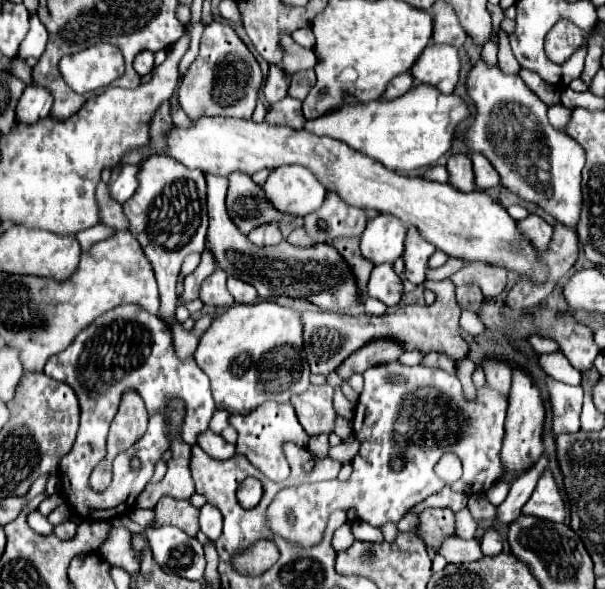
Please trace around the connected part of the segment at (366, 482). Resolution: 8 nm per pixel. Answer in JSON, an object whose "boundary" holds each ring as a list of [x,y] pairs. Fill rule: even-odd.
{"boundary":[[[388,363],[378,365],[364,371],[364,391],[356,403],[352,429],[356,439],[360,441],[360,449],[356,457],[352,459],[352,475],[348,481],[324,481],[314,485],[298,485],[298,487],[286,487],[282,489],[266,511],[266,523],[272,525],[270,531],[282,539],[288,539],[292,543],[312,547],[318,545],[324,539],[324,529],[328,523],[328,517],[332,511],[354,511],[358,521],[370,523],[372,527],[382,527],[386,523],[398,523],[404,515],[408,515],[418,503],[422,503],[432,493],[438,493],[446,483],[434,475],[434,465],[438,463],[440,455],[444,453],[456,453],[462,461],[464,475],[452,483],[450,487],[454,491],[474,495],[484,493],[490,489],[490,485],[502,475],[500,469],[500,447],[504,437],[504,413],[506,413],[506,399],[500,393],[492,393],[486,385],[478,389],[478,395],[474,401],[466,401],[462,397],[462,387],[456,375],[450,375],[440,369],[428,369],[428,367],[406,367],[400,363]],[[394,377],[402,377],[404,383],[396,383]],[[292,509],[296,515],[294,525],[290,525],[284,517],[284,511]]]}

